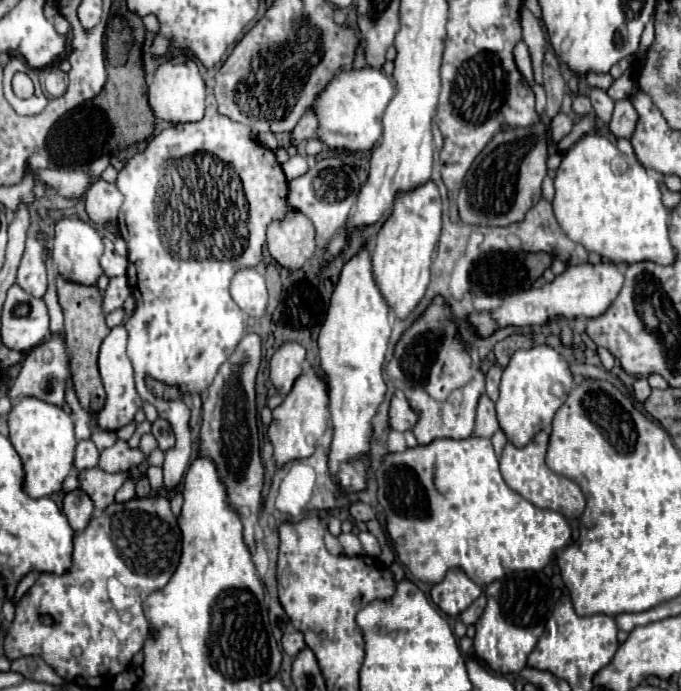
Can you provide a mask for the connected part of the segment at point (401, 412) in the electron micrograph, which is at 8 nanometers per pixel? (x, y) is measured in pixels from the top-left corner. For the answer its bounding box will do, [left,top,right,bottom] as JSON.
[390,396,418,432]

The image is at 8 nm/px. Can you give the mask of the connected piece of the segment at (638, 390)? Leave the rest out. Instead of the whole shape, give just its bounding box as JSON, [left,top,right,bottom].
[634,378,650,404]

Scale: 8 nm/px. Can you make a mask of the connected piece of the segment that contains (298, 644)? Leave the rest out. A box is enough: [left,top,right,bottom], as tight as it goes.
[282,630,306,658]

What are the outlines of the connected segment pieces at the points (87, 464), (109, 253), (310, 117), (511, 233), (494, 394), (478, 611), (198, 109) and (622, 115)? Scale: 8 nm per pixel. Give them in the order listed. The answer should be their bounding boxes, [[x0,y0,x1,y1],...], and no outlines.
[[74,440,98,470],[100,236,128,278],[292,108,318,144],[480,198,588,264],[486,364,502,402],[458,594,486,626],[148,54,206,122],[608,100,638,138]]

